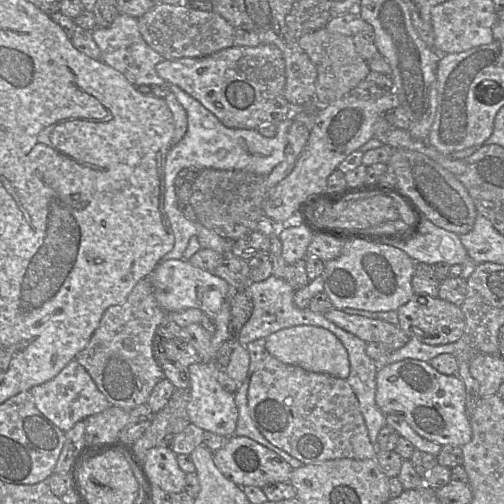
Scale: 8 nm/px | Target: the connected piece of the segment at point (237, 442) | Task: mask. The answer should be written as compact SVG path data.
M232 435L224 445L213 452L213 461L219 471L237 486L263 488L271 483L289 482L291 466L279 455L246 436Z

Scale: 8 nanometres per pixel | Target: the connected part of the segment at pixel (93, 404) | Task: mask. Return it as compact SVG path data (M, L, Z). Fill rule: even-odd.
M75 359L70 361L53 379L34 386L29 391L36 408L63 432L70 430L78 421L112 406L98 390L88 372Z

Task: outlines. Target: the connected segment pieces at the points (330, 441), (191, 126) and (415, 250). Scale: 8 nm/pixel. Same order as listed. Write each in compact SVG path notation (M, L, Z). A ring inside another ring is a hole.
M266 350L250 380L248 408L260 433L272 445L287 452L303 464L339 458L370 459L376 457L378 450L369 439L359 401L346 379L325 373L310 372L298 366L282 363Z
M169 84L169 88L186 110L188 129L182 140L170 149L166 157L165 211L175 237L175 243L173 249L164 255L160 263L172 259L183 259L183 254L189 240L197 234L196 223L188 220L179 209L180 199L175 191L175 179L182 169L198 167L201 169L244 170L268 176L285 158L285 149L288 143L287 134L292 122L298 120L312 126L315 111L317 110L313 107L296 108L290 118L277 125L276 136L270 138L261 135L257 129L228 128L198 100L184 92L178 86Z
M425 220L419 234L408 241L390 240L386 243L404 251L416 263L431 266L444 262L449 266L461 265L468 257L460 237Z

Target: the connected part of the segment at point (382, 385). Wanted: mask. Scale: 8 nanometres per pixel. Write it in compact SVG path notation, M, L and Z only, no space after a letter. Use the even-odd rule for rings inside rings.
M403 359L379 365L375 401L384 414L400 415L420 436L440 445L463 446L471 440L470 418L466 414L466 391L456 375L445 375L429 362Z

